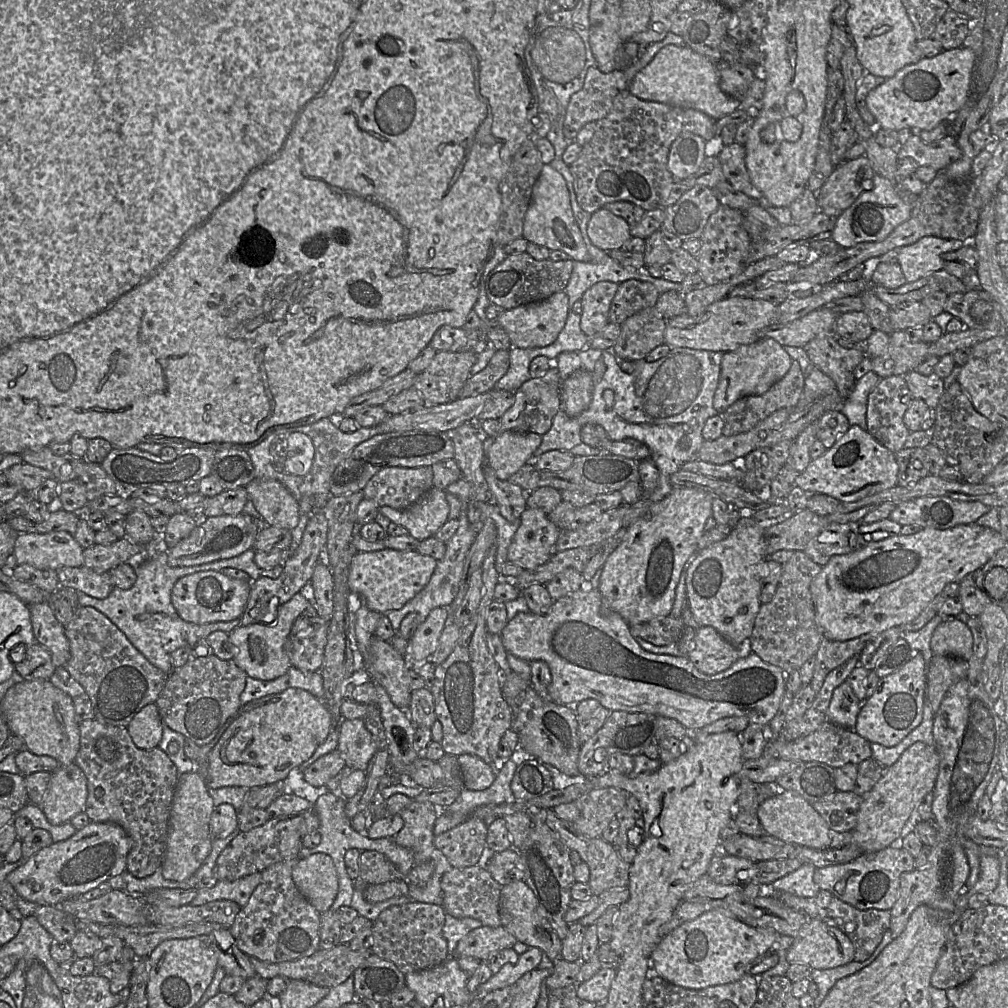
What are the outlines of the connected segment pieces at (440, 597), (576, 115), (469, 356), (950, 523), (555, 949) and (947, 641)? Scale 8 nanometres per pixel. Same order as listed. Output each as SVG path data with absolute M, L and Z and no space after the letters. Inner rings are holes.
M459 478L456 482L450 484L446 489L457 496L462 502L462 509L458 517L459 526L456 533L445 543L446 551L443 559L437 561L436 568L427 583L427 585L418 592L410 601L408 601L402 608L398 610L391 610L384 614L390 621L392 628L397 631L403 618L409 613L416 613L419 618L419 623L423 623L431 610L437 607L448 607L458 594L462 573L464 569L466 556L474 543L477 532L477 526L470 524L467 516L467 505L471 500L471 486L464 478Z
M597 66L590 67L582 89L574 93L568 103L563 123L565 138L575 141L584 125L604 118L615 96L627 88L624 70L603 73Z
M473 349L437 351L428 367L417 375L412 387L421 393L425 406L454 401L471 376L470 369L477 358Z
M920 497L899 503L891 512L889 519L901 526L918 525L923 528L945 530L957 525L976 523L977 519L989 511L990 507L981 502L966 502L948 497Z
M515 881L502 887L499 899L499 916L501 925L513 934L518 942L522 942L530 948L540 949L553 962L562 959L562 940L552 928L545 916L544 908L525 881Z
M945 619L934 630L930 647L934 655L968 660L973 653L970 629L959 619Z

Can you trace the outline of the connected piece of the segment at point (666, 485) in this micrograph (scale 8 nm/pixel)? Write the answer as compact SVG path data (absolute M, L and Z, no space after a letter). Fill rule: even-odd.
M587 346L580 351L559 354L552 360L552 366L558 369L561 383L578 370L592 375L591 403L577 416L581 428L586 424L598 424L612 441L630 437L648 446L650 459L659 471L659 481L654 491L643 497L655 503L664 499L674 488L670 476L680 470L682 464L697 460L697 453L704 441L704 424L708 418L718 414L713 407L713 397L719 383L723 355L723 352L675 347L654 362L645 359L632 361L634 371L627 374L619 368L619 359L612 351ZM608 389L614 393L611 408L606 407L602 397Z

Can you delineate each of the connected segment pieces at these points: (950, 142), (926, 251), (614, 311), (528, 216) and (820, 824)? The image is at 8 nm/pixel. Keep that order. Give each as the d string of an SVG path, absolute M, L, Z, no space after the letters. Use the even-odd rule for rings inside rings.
M912 134L907 142L896 148L898 159L912 158L921 166L930 166L937 172L944 171L961 156L956 140L946 135L933 143L924 142L919 134Z
M925 236L898 249L897 263L908 283L944 268L942 254L956 251L964 242Z
M630 279L618 284L617 292L611 302L609 322L622 324L628 317L654 307L660 293L653 283Z
M544 164L533 186L531 201L524 217L522 237L528 242L545 246L549 250L562 251L573 261L587 262L590 260L572 212L565 179L549 164Z
M780 790L764 799L756 813L765 833L786 843L823 850L830 848L832 833L822 816L800 794L790 790Z

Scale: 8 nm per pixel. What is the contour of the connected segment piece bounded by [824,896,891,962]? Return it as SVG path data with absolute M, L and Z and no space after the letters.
M833 896L824 921L845 933L854 946L854 960L870 958L890 928L890 910L859 910Z

